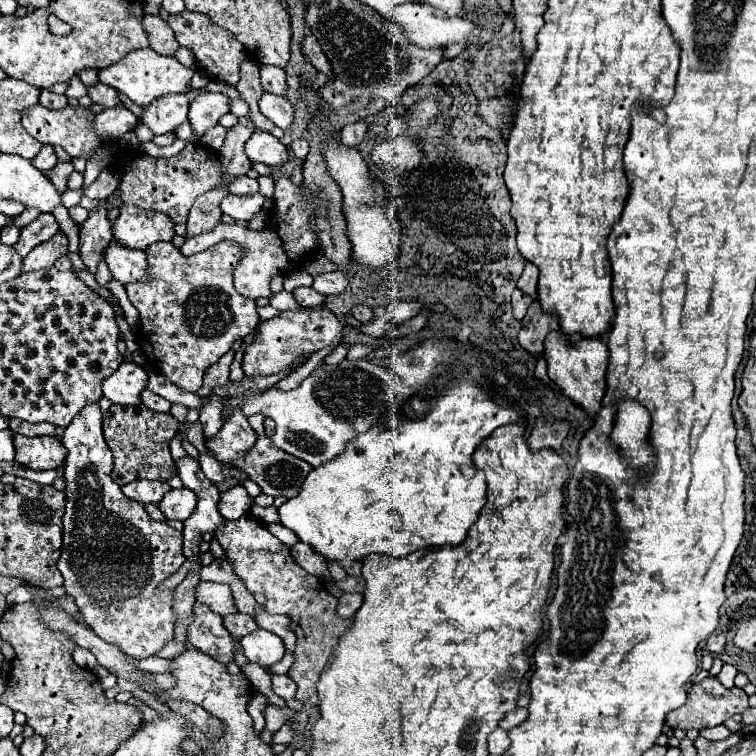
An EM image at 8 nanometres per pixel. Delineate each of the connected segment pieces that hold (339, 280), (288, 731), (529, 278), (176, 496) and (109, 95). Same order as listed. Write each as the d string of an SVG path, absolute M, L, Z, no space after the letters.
M332 271L332 273L322 273L318 277L314 277L312 287L322 293L322 295L336 295L342 293L348 287L348 279L344 277L342 271Z
M287 721L278 732L276 732L272 737L272 745L275 744L285 744L288 745L293 739L293 731L290 727L290 722Z
M526 263L524 267L524 273L520 275L518 279L518 287L530 295L530 297L536 297L536 291L538 291L538 267L534 263Z
M172 489L170 493L164 495L164 499L158 503L160 511L164 513L166 519L188 519L196 507L196 493L190 489Z
M98 83L98 85L90 87L88 93L90 93L92 103L96 103L96 105L100 105L104 109L114 109L114 107L122 105L120 99L118 99L118 95L116 95L116 91L112 87L104 85L104 83Z

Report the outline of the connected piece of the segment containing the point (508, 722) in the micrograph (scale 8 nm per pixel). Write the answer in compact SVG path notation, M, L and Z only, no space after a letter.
M512 709L512 711L508 711L508 713L500 719L500 727L506 729L506 731L510 731L512 727L520 725L526 717L528 717L528 711L526 711L526 709Z

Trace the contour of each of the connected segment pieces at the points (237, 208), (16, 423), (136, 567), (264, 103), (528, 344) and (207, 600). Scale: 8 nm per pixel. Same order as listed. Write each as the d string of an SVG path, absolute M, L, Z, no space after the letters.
M260 193L254 195L226 195L220 203L222 213L230 215L234 221L250 221L262 209L264 197Z
M10 419L10 429L14 433L26 435L26 437L40 437L40 435L58 435L58 427L50 425L50 423L28 423L28 421L20 421L20 419Z
M98 403L84 407L64 429L60 441L68 451L64 461L64 543L58 561L58 569L64 575L64 589L68 595L74 597L80 613L84 615L84 623L94 629L106 643L116 645L122 653L134 659L150 657L174 637L176 593L174 589L162 589L160 585L168 577L172 577L178 567L186 561L182 553L182 531L172 529L166 521L150 519L144 505L124 497L120 485L112 481L112 453L102 437L102 411Z
M262 93L260 111L280 129L288 129L292 123L292 105L286 97L276 97L272 93Z
M534 299L532 305L528 307L526 317L522 319L522 331L518 335L518 341L526 351L530 351L532 355L538 355L544 349L542 341L544 341L546 333L552 329L558 329L558 327L560 327L558 317L544 313L538 299Z
M198 583L196 585L196 599L204 605L208 605L214 613L226 615L226 613L236 613L236 601L232 597L232 591L228 585L218 585L218 583Z

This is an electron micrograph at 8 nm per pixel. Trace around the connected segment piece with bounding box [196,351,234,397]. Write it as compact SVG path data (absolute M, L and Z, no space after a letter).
M228 351L216 365L212 365L206 375L204 375L204 385L196 391L196 395L206 397L212 393L216 385L226 385L228 383L228 373L230 373L230 363L234 359L234 351Z

